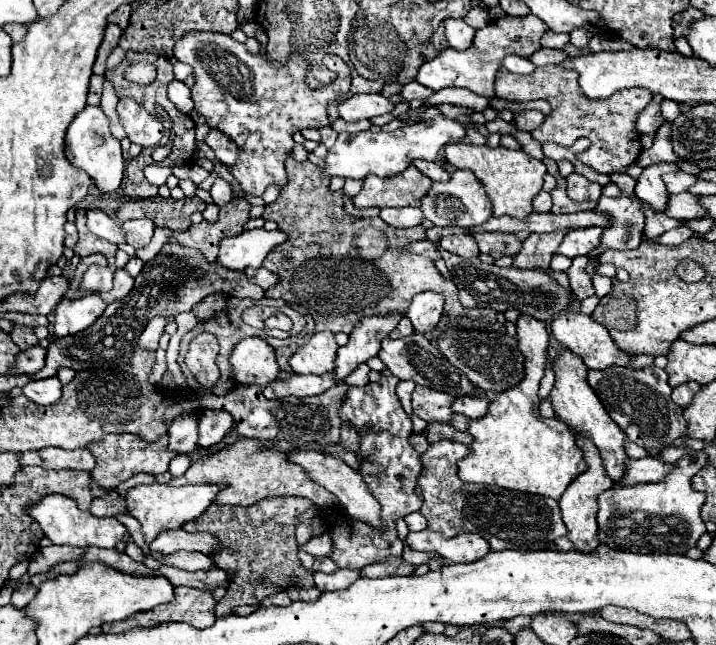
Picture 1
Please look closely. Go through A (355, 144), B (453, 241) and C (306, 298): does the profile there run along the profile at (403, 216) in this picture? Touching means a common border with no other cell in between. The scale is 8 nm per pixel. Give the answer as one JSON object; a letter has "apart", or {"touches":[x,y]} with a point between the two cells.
{"A":"apart","B":"apart","C":{"touches":[395,227]}}

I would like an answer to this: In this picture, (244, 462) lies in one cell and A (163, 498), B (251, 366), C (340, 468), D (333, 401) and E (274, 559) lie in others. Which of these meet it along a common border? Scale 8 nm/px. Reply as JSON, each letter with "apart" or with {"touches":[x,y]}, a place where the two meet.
{"A":{"touches":[194,483]},"B":"apart","C":{"touches":[311,478]},"D":{"touches":[251,437]},"E":{"touches":[264,498]}}

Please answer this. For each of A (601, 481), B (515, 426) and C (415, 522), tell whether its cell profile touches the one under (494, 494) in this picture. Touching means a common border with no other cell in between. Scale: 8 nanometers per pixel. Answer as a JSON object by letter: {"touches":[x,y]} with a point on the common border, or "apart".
{"A":{"touches":[561,517]},"B":{"touches":[496,484]},"C":{"touches":[425,518]}}

